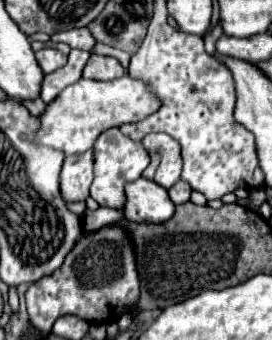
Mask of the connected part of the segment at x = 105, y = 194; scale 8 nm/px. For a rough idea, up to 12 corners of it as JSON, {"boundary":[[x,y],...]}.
{"boundary":[[118,128],[92,148],[90,196],[108,208],[126,202],[124,184],[150,164],[140,142]]}

